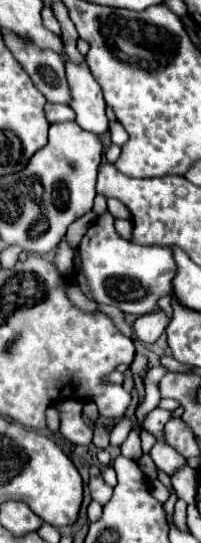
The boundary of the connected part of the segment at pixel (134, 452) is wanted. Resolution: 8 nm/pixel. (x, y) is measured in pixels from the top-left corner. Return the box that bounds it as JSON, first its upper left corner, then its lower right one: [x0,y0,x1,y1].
[121,429,143,461]

